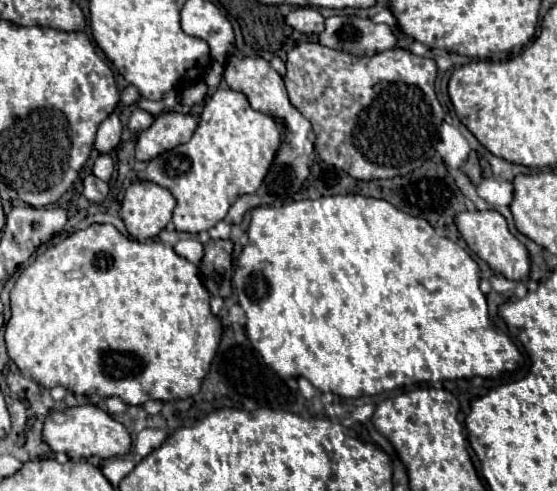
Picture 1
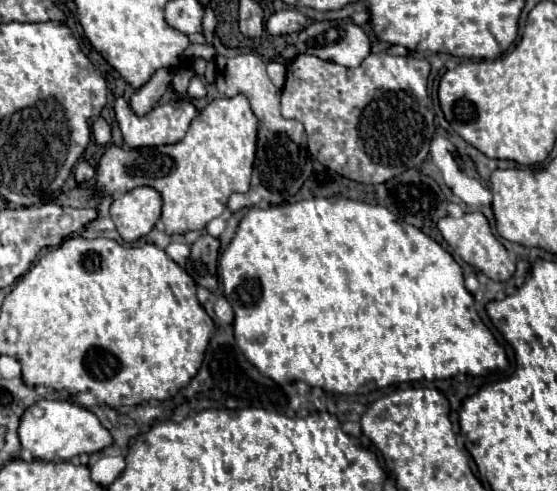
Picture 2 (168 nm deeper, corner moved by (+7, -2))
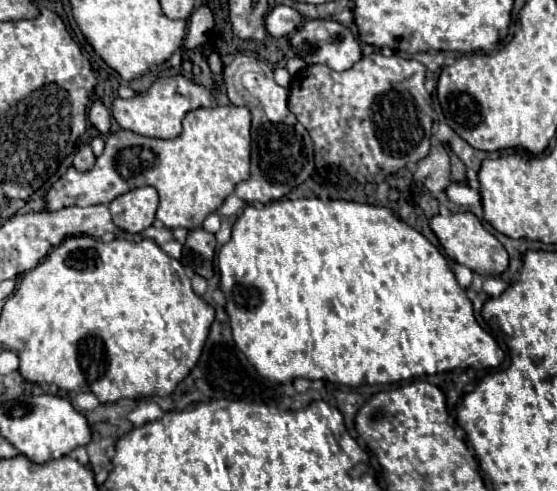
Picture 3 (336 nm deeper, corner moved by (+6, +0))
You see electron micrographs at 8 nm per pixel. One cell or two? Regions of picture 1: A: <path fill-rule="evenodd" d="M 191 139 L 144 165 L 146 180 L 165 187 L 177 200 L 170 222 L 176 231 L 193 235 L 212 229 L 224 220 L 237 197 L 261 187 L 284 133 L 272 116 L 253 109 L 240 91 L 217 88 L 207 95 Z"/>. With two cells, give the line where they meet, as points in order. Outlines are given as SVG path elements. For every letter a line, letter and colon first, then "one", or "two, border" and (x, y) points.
A: one

